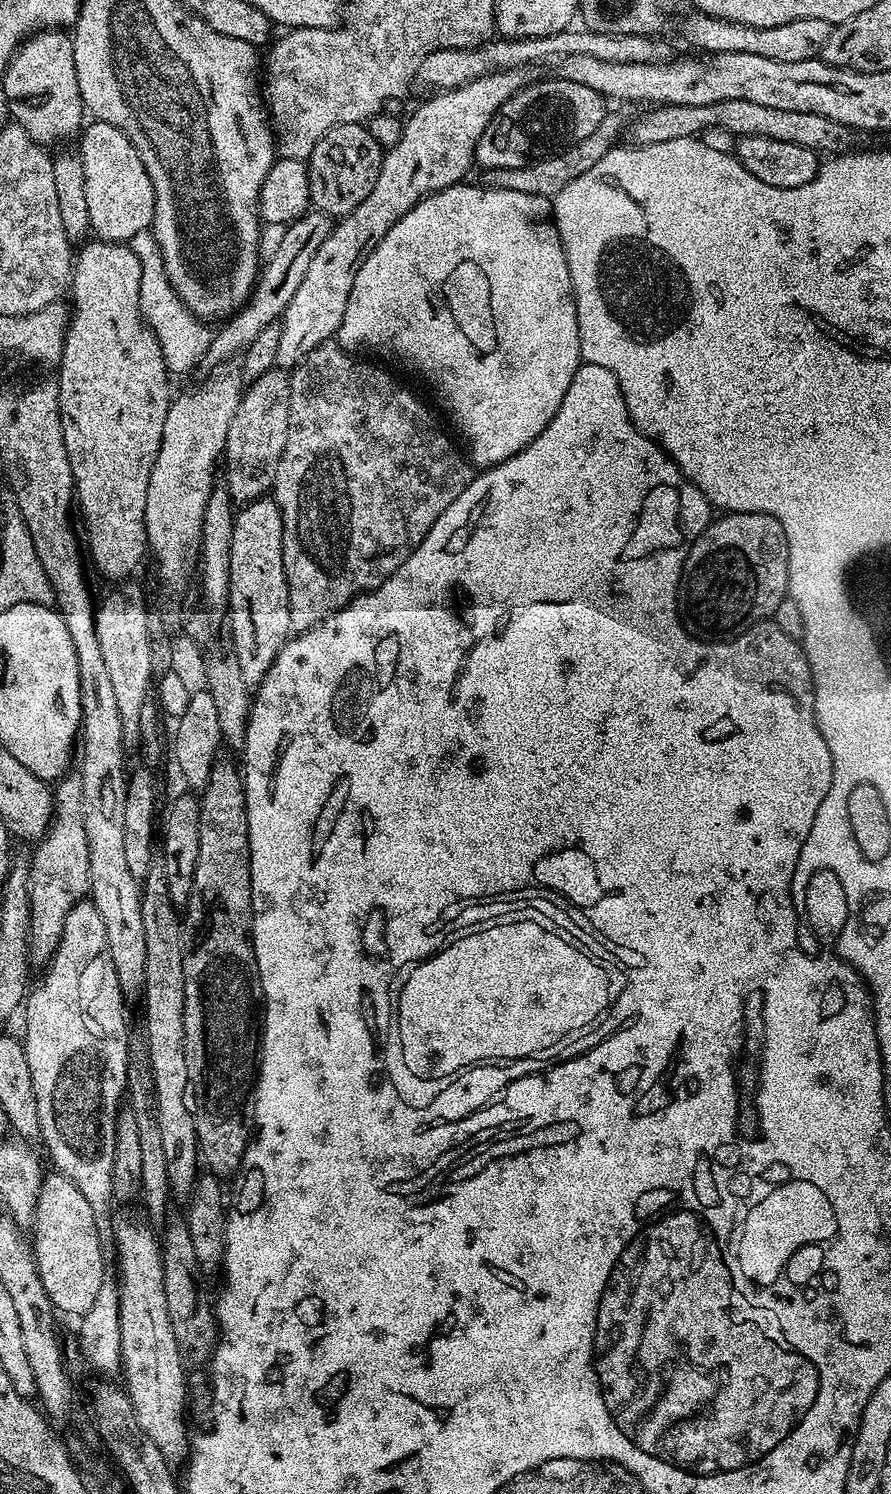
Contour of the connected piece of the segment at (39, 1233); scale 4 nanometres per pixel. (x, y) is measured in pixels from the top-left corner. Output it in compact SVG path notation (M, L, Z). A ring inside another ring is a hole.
M59 1174L45 1175L38 1194L30 1245L42 1286L46 1286L46 1294L57 1313L64 1315L65 1312L79 1318L94 1306L94 1298L98 1298L98 1290L102 1290L106 1278L104 1248L100 1240L102 1234L96 1229L94 1210L90 1210L90 1202L86 1202L82 1190L78 1190L70 1178Z

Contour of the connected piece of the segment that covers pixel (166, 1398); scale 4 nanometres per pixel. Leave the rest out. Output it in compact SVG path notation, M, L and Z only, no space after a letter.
M117 1219L114 1224L114 1237L116 1236L116 1268L120 1271L118 1275L118 1287L120 1290L120 1325L122 1326L122 1350L120 1351L120 1366L122 1369L122 1377L124 1376L123 1387L128 1393L130 1402L134 1406L134 1414L138 1418L138 1426L142 1426L142 1430L146 1434L146 1438L150 1438L150 1442L154 1442L154 1446L158 1446L158 1450L162 1450L162 1458L168 1460L172 1466L183 1465L188 1459L190 1451L190 1431L184 1425L184 1399L188 1396L188 1388L184 1385L184 1366L186 1360L181 1355L178 1342L175 1341L174 1328L170 1322L170 1312L167 1310L167 1296L163 1288L163 1258L161 1256L161 1241L158 1239L157 1233L154 1234L153 1229L149 1227L143 1219L140 1220L120 1220Z

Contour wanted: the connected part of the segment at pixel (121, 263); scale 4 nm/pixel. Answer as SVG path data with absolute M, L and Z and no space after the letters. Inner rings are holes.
M99 238L81 248L84 249L81 252L79 249L74 256L70 285L71 316L64 332L65 344L58 365L60 421L66 454L70 458L74 500L88 527L86 548L91 563L92 560L96 563L102 575L116 580L112 582L120 582L131 577L128 575L146 556L146 486L150 486L150 470L154 470L154 458L158 458L162 426L166 426L166 414L172 405L174 392L168 389L170 373L163 360L159 340L140 315L142 266L137 254L127 243Z

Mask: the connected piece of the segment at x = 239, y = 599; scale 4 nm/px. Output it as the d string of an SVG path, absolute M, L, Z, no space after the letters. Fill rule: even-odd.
M261 498L243 505L236 513L234 538L230 546L230 590L226 617L232 627L231 651L236 653L242 677L249 686L259 686L274 666L274 660L288 643L294 629L290 622L290 598L286 582L286 566L282 560L282 514L275 499Z

